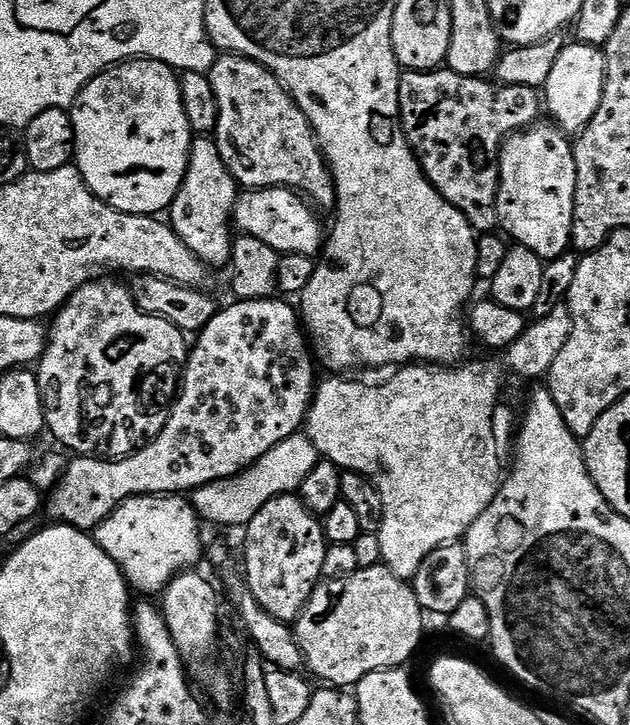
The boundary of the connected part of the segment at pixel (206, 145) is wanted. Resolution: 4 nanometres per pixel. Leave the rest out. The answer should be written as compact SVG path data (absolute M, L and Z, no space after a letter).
M208 134L195 137L190 146L186 178L178 190L170 209L170 223L173 230L194 250L194 254L209 269L220 268L232 258L234 221L232 212L236 209L238 185L230 174L215 139Z

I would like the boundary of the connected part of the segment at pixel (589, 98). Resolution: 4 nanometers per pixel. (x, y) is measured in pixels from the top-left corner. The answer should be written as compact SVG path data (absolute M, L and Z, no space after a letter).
M565 43L550 78L546 78L542 89L542 100L546 112L553 116L555 127L565 134L578 134L594 118L598 106L602 106L602 90L606 82L606 62L603 51L594 44Z

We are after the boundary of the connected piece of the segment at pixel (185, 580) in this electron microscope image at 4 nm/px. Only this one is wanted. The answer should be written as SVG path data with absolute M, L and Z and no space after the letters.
M200 570L179 572L162 593L164 621L178 646L178 654L186 662L204 664L216 656L220 648L220 596L217 585L207 580Z

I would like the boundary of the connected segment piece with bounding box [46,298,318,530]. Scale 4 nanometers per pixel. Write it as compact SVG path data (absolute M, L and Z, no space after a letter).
M269 298L266 300L236 300L229 308L221 307L214 318L210 318L208 325L198 333L197 344L191 345L188 353L188 362L182 373L182 387L170 409L170 415L162 434L154 438L145 448L140 449L132 456L123 458L101 458L98 456L77 455L69 459L68 468L61 475L56 487L47 493L46 512L48 508L48 520L58 524L69 524L71 528L83 528L95 530L97 526L106 519L122 502L126 502L131 496L158 496L161 494L190 494L195 488L206 486L215 480L229 480L236 476L251 464L256 463L278 442L297 435L305 427L308 419L308 407L312 404L312 397L316 395L318 375L316 376L317 365L314 363L314 353L310 347L310 341L302 327L302 321L297 309L292 308L284 298Z

